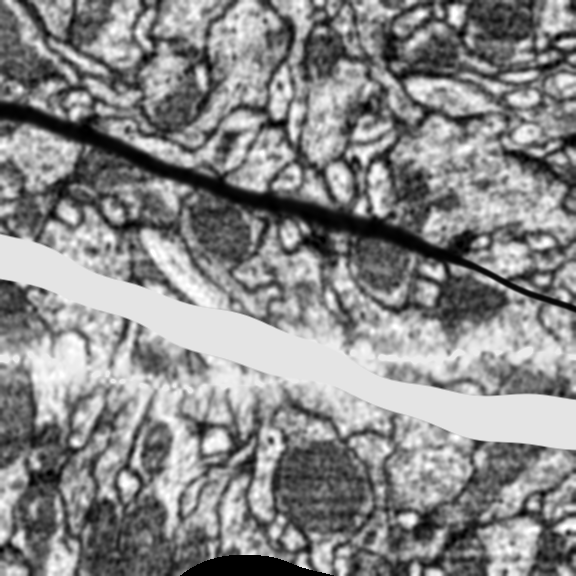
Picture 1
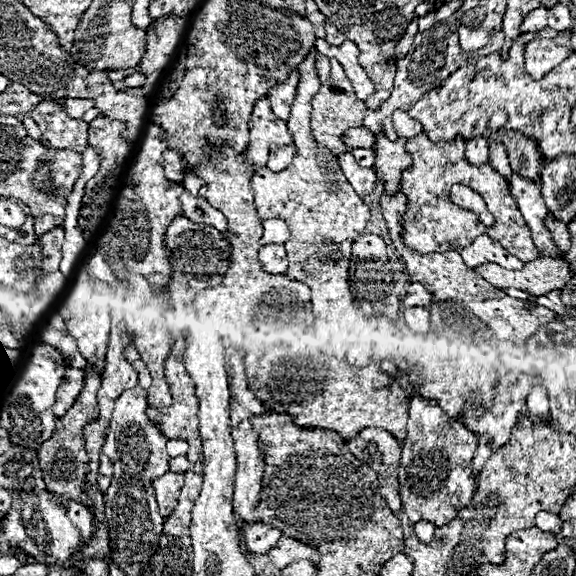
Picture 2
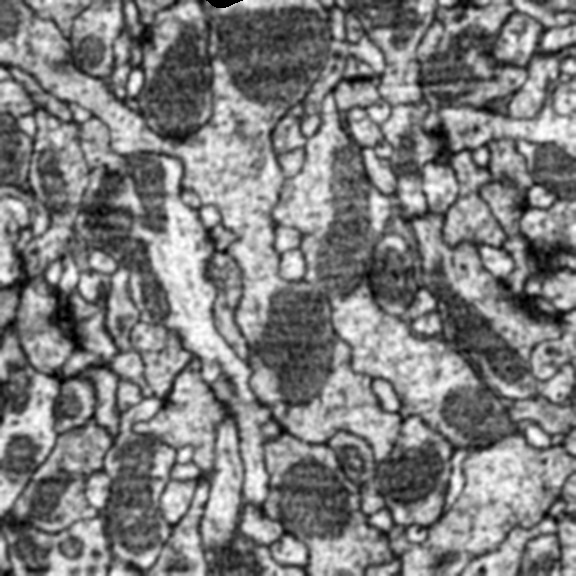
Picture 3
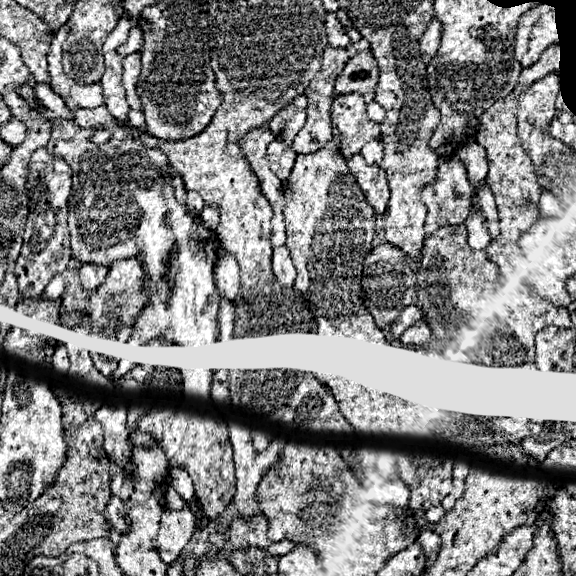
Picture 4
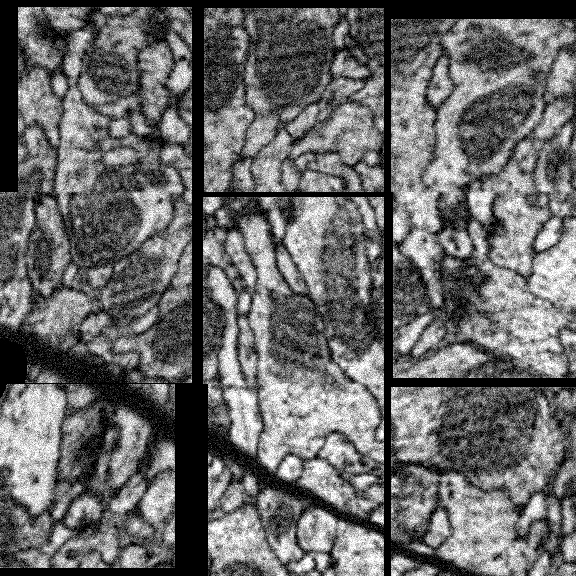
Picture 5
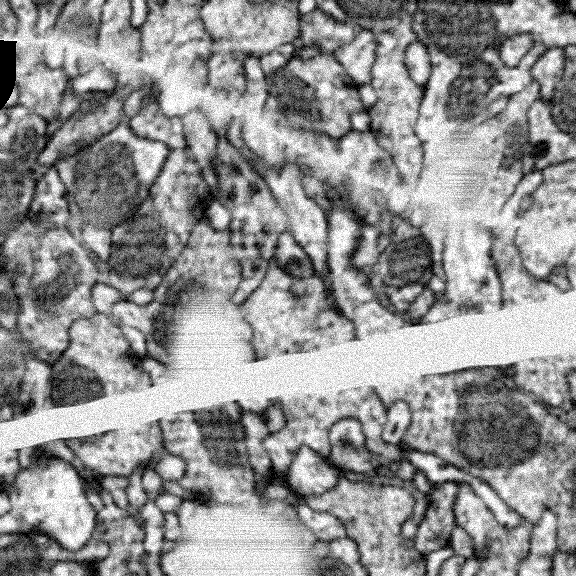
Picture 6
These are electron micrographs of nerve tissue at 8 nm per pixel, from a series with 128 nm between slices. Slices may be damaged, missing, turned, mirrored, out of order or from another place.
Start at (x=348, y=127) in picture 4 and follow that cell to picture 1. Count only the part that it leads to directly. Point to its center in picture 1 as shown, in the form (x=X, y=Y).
(x=368, y=127)

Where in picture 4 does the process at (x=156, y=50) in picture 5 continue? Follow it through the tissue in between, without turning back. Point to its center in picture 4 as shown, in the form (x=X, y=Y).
(x=134, y=43)

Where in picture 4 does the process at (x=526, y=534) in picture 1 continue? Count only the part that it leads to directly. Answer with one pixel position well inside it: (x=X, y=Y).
(x=507, y=560)

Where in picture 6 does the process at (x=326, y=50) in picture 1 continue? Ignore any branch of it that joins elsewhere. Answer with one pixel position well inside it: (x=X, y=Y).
(x=356, y=58)

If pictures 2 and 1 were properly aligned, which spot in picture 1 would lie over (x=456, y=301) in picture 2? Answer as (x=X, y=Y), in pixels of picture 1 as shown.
(x=468, y=276)

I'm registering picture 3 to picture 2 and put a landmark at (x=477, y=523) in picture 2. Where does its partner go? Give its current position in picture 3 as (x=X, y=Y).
(x=467, y=514)

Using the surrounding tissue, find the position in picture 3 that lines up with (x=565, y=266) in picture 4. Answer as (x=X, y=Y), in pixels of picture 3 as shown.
(x=554, y=285)

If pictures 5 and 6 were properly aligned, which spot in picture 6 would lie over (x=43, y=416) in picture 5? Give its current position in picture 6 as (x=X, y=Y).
(x=57, y=457)

